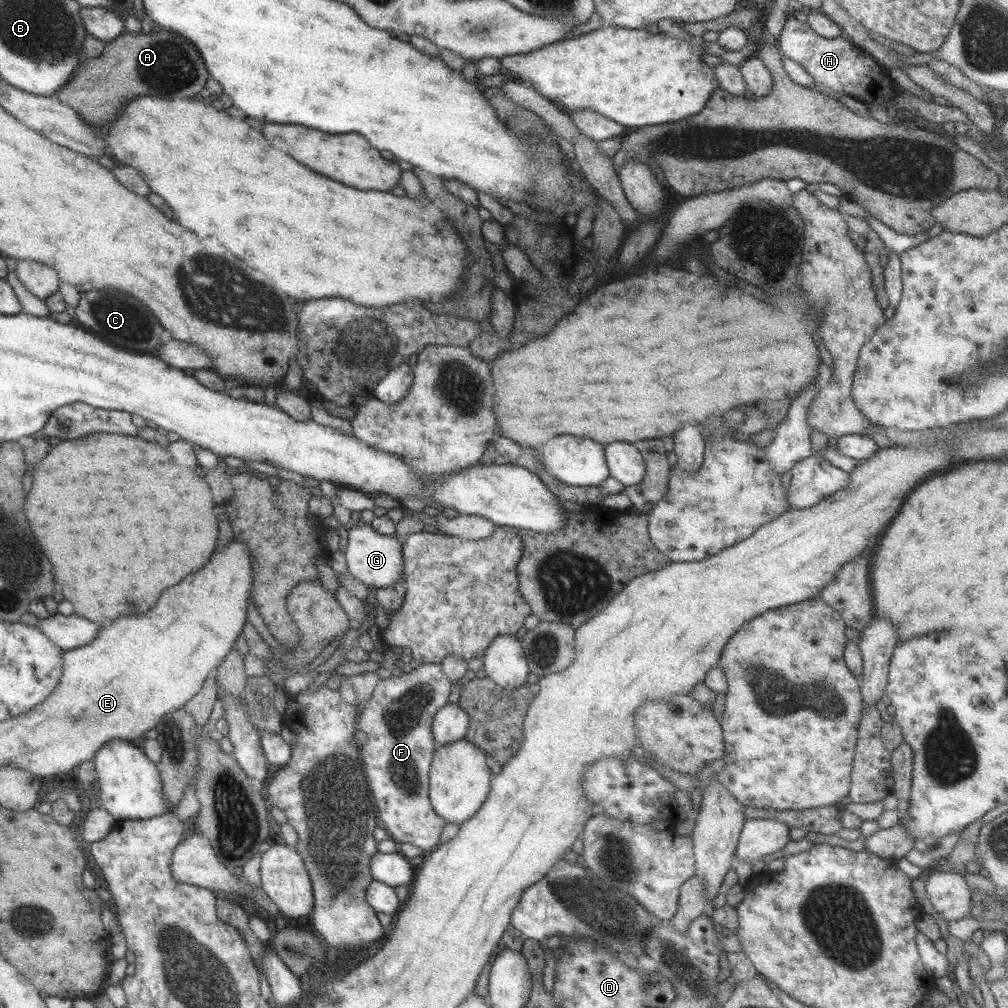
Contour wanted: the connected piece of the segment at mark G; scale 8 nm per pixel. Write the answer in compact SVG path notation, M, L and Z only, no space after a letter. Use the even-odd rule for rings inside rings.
M357 521L356 523L353 522L353 526L349 527L347 529L347 532L348 532L347 545L345 546L344 556L346 560L346 568L349 574L353 576L353 578L359 580L359 582L361 582L361 584L365 584L365 586L373 587L376 589L387 588L387 586L393 586L395 582L399 582L399 578L402 578L402 583L404 584L403 582L403 576L404 576L403 553L401 553L401 541L399 540L399 538L397 538L394 535L385 536L383 534L378 534L378 532L375 532L375 530L373 530L373 528L371 528L370 525L360 522L360 521Z

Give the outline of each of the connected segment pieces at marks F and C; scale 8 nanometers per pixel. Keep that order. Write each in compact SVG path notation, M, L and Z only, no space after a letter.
M420 663L417 670L394 673L385 679L379 679L369 700L361 704L357 715L356 728L367 737L365 744L359 744L358 752L378 824L397 845L407 843L420 850L431 851L439 844L439 834L445 823L437 817L428 798L428 773L435 750L431 722L437 710L447 702L451 689L451 682L441 672L439 663Z
M113 288L81 293L79 303L74 307L72 321L81 327L89 328L89 332L99 336L107 344L115 344L117 348L123 350L141 350L141 352L151 350L153 353L153 348L159 346L161 342L159 337L163 332L163 328L157 324L157 320L147 308L143 308L129 294L123 294Z

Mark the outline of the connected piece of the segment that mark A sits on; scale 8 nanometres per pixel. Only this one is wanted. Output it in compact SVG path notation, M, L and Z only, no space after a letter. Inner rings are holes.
M165 29L147 34L123 32L106 43L100 56L80 61L68 84L61 84L53 98L77 111L81 121L96 127L113 121L123 104L135 96L191 99L207 78L209 73L198 50L183 35Z

